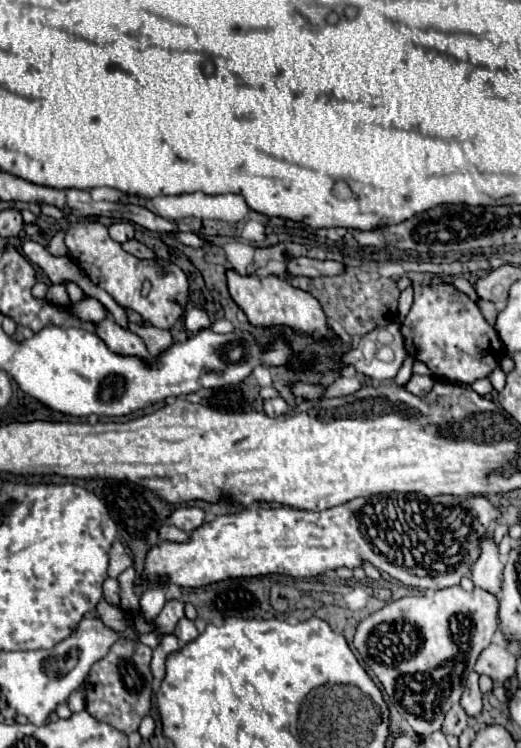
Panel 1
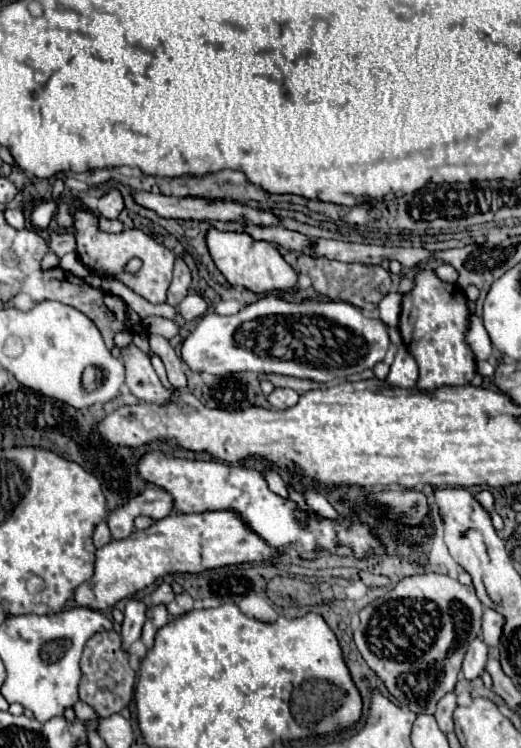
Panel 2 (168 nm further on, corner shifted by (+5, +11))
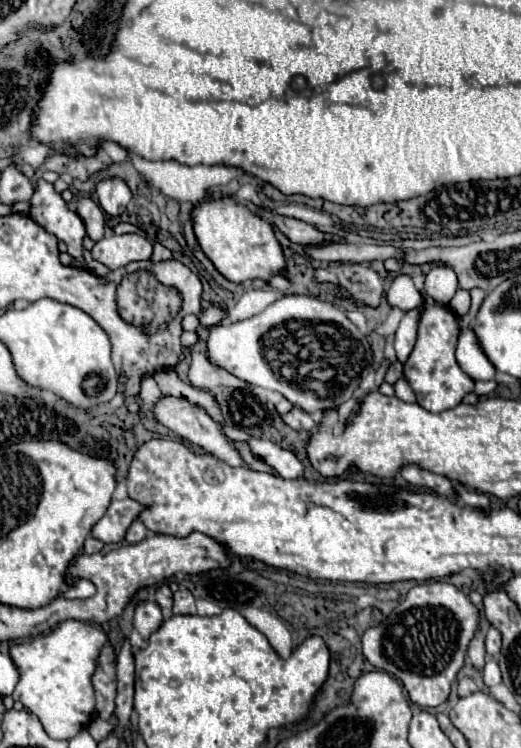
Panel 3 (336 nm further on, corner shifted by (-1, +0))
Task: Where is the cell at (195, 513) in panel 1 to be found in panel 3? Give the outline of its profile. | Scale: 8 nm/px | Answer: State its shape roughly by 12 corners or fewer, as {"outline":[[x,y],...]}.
{"outline":[[118,482],[112,504],[92,528],[92,536],[122,542],[126,530],[146,510],[127,498]]}

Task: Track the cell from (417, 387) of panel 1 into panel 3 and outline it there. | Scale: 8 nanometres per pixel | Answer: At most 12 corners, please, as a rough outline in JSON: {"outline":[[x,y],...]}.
{"outline":[[404,376],[394,384],[396,396],[404,402],[416,402],[416,396]]}

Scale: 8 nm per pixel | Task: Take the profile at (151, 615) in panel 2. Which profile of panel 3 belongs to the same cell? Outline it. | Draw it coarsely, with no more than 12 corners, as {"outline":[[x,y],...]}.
{"outline":[[154,602],[136,608],[134,626],[148,642],[162,626],[162,610]]}

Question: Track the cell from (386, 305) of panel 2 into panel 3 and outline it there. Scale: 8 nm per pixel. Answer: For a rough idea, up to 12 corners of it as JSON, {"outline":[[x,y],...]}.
{"outline":[[398,276],[386,300],[402,312],[422,306],[410,276]]}

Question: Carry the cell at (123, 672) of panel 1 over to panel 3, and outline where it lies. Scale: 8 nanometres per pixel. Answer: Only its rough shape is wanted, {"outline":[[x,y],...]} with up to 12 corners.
{"outline":[[106,644],[96,658],[92,686],[96,716],[116,710],[116,654]]}

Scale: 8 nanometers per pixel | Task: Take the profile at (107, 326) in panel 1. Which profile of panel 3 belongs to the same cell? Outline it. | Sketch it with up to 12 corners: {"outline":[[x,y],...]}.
{"outline":[[162,394],[160,424],[230,466],[242,456],[202,406]]}

